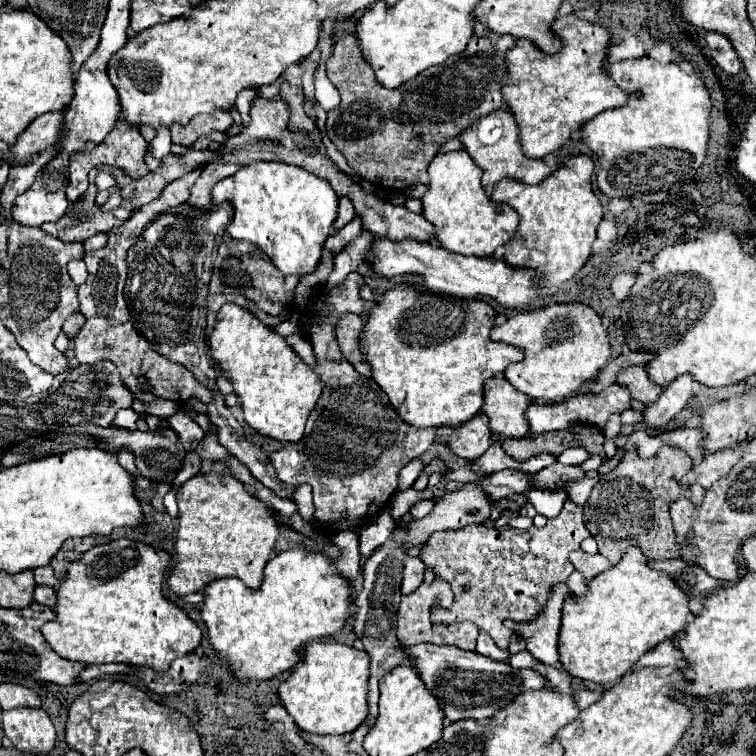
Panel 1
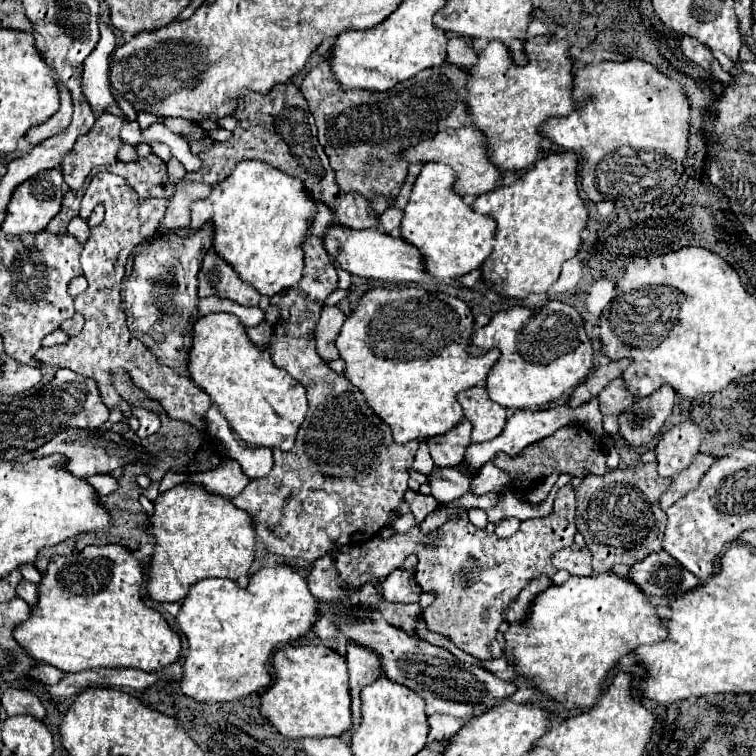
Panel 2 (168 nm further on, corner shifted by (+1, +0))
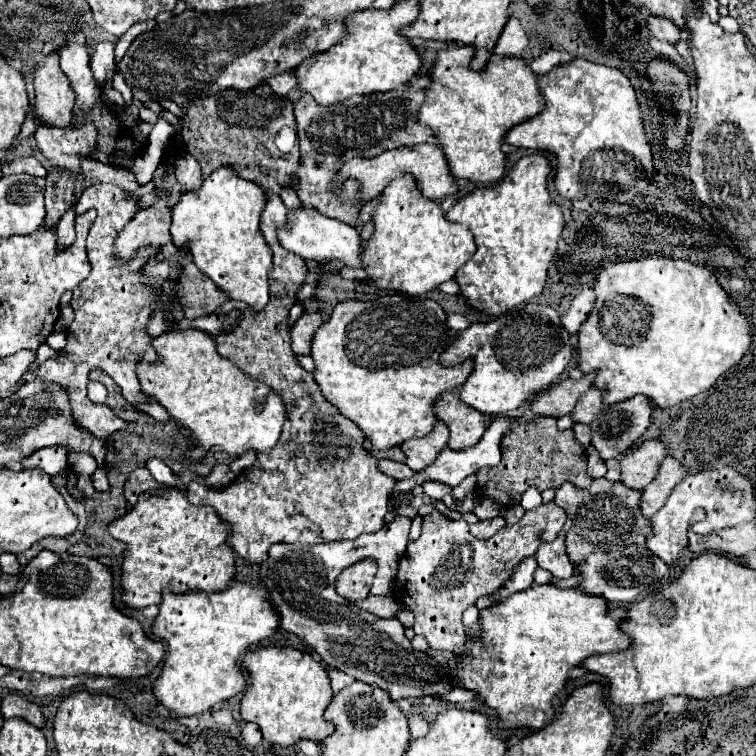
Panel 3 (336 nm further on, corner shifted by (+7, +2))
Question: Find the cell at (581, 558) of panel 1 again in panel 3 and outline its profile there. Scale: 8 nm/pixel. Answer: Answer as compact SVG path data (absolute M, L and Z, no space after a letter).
M561 532L553 542L543 542L535 558L539 568L549 570L555 578L569 578L575 572L575 566L565 552L565 532Z

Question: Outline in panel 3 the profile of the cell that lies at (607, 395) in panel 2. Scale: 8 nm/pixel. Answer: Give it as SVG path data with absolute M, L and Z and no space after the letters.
M589 388L577 402L577 408L571 412L571 416L577 422L589 424L593 422L593 416L597 416L597 412L601 412L603 408L605 408L605 402L603 402L601 388Z

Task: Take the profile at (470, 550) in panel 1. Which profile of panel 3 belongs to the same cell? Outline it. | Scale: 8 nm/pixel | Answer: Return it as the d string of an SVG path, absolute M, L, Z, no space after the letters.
M549 502L549 504L543 504L541 508L535 508L535 510L529 510L529 512L525 512L525 518L523 520L519 520L513 526L503 526L495 536L491 536L489 540L479 540L479 538L475 538L471 532L469 532L469 524L465 522L465 520L449 520L449 518L445 518L443 514L439 514L439 512L433 512L433 514L427 514L425 518L423 518L423 532L421 532L421 536L417 538L417 540L413 540L413 542L409 542L409 546L407 546L407 550L405 550L405 554L403 554L403 558L401 558L401 562L399 562L399 572L397 572L397 584L395 584L395 598L399 600L399 592L401 592L401 600L403 600L403 604L409 608L409 610L413 610L413 614L415 614L415 626L413 626L413 630L415 630L415 634L421 634L421 636L425 636L427 638L427 642L429 642L429 646L433 648L433 650L459 650L459 648L463 648L465 646L465 640L469 638L467 636L467 630L465 630L465 626L463 626L463 622L461 622L461 616L463 616L463 612L467 610L467 606L471 606L471 604L475 604L477 602L477 598L481 598L481 596L491 596L491 594L495 594L511 576L513 576L513 572L515 572L515 568L519 566L519 562L523 560L523 558L527 558L527 556L535 556L535 552L537 552L537 548L539 548L539 544L543 542L543 540L553 540L553 538L557 538L557 534L563 530L563 524L565 524L565 520L567 520L567 514L565 514L565 510L563 508L547 508L547 506L551 506L553 502Z

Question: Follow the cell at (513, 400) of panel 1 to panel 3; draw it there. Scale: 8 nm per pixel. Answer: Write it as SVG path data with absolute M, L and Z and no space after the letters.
M443 392L435 404L435 412L451 430L447 446L453 450L463 450L477 444L487 428L485 414L469 408L469 404L461 402L455 392Z

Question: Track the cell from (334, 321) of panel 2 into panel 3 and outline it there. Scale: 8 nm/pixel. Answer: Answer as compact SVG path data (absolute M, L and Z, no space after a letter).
M305 312L293 326L291 330L291 340L293 340L293 352L295 354L309 354L313 336L317 332L317 328L321 328L321 324L325 322L325 318L319 312Z

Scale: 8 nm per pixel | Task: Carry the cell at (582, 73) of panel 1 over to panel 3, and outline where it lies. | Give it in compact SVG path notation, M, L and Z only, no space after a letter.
M469 46L439 50L437 62L429 70L429 74L433 76L433 82L427 92L427 100L425 100L427 106L419 110L419 122L433 128L437 142L443 146L443 152L447 156L447 162L455 178L467 178L477 184L495 184L507 172L507 154L501 150L505 142L505 134L513 126L521 124L523 120L537 116L537 112L543 110L543 96L537 84L539 78L531 70L527 60L493 54L489 58L489 66L483 72L475 72L471 70L473 52L475 48L469 48Z

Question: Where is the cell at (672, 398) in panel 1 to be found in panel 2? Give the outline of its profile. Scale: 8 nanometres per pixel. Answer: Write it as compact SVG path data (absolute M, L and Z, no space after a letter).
M661 386L647 398L637 398L629 410L619 414L617 434L623 438L623 444L629 448L649 444L677 402L679 398L671 386Z

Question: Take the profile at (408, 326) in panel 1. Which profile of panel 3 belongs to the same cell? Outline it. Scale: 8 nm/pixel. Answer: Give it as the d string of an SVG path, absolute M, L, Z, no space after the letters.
M391 294L377 300L345 300L333 308L331 318L317 330L311 346L315 360L315 380L323 390L323 396L339 408L341 414L351 418L377 450L389 450L405 440L429 434L437 420L433 404L445 390L459 388L473 370L473 360L465 364L445 368L439 364L439 356L449 342L449 326L445 310L429 298Z

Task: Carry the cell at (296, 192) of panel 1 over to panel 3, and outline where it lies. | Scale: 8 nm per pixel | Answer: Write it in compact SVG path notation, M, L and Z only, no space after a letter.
M227 164L215 170L199 190L185 192L173 206L171 236L173 244L189 246L193 262L233 300L247 302L261 310L269 302L269 272L273 270L273 252L259 228L267 194L261 184L245 180Z

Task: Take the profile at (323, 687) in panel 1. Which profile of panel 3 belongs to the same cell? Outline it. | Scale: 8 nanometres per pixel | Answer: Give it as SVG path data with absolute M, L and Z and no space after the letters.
M265 646L249 652L243 666L251 672L251 684L241 700L241 718L255 722L267 742L291 746L301 738L325 740L333 734L333 724L323 716L329 700L333 700L331 680L327 668L323 668L311 652Z

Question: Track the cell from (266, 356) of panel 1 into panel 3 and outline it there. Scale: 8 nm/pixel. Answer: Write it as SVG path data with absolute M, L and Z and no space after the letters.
M191 328L191 330L171 330L157 338L153 338L153 346L157 354L161 356L161 362L149 364L139 362L137 364L137 376L141 380L141 390L149 394L153 400L157 400L161 406L169 410L173 420L187 428L189 434L195 440L195 446L189 450L189 456L193 460L199 460L207 450L221 448L227 454L241 456L247 450L269 450L277 446L277 440L281 436L281 428L285 424L285 404L281 404L281 396L273 392L273 388L267 388L259 380L249 380L245 372L239 372L237 366L229 364L215 346L215 338L203 330Z

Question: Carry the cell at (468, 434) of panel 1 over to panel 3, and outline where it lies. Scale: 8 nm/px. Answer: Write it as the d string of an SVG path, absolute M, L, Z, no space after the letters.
M439 422L431 434L423 438L407 440L405 444L401 444L401 448L407 454L407 464L419 472L421 468L427 468L429 464L433 464L433 460L437 458L437 452L441 452L441 448L447 446L447 440L449 440L449 428L445 428L445 424Z

